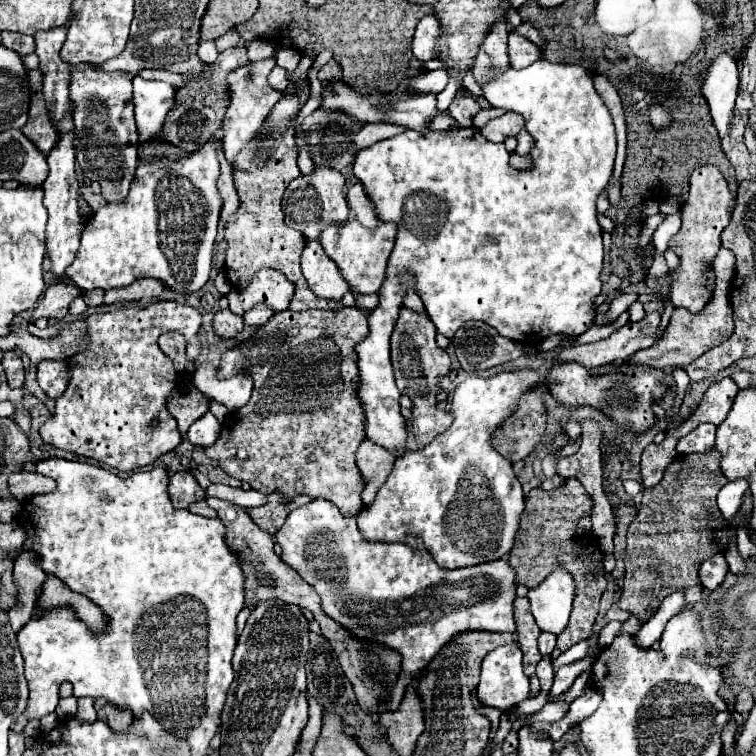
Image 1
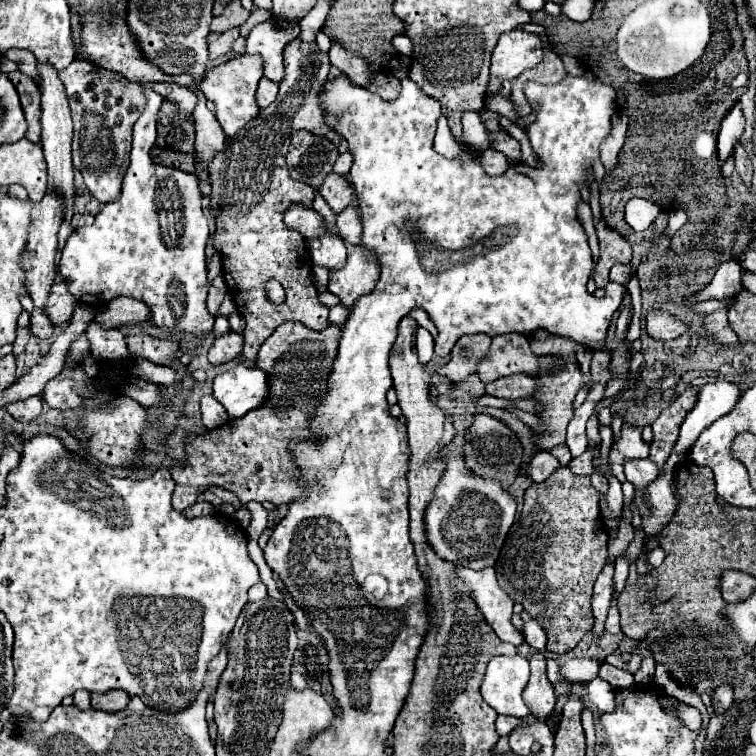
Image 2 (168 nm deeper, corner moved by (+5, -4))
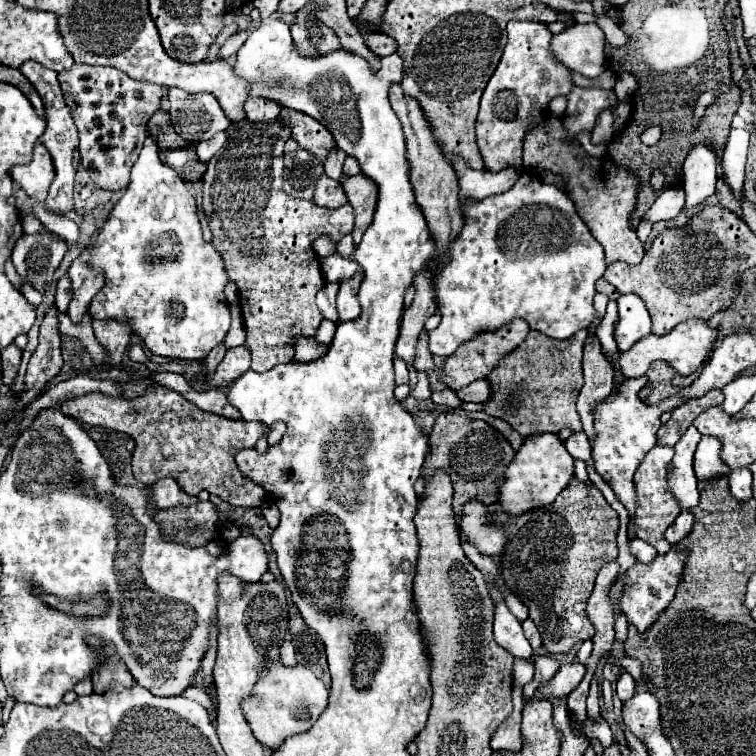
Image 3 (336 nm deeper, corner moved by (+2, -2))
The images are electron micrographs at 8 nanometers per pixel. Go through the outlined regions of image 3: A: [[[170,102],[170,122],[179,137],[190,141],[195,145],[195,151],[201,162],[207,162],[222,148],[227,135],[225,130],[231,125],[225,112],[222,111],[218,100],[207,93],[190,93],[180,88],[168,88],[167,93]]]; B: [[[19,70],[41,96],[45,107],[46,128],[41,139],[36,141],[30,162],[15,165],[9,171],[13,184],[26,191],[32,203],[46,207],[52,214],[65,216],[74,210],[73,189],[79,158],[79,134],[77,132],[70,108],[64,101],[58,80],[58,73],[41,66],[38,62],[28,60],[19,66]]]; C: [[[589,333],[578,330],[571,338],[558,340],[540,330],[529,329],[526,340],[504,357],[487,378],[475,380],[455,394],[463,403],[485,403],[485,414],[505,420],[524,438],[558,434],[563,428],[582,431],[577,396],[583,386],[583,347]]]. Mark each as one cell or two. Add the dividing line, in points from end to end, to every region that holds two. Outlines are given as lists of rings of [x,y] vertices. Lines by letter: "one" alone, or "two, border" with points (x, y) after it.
A: two, border (224, 131), (214, 133), (210, 137), (194, 144)
B: two, border (40, 140), (47, 149), (54, 168), (54, 177), (50, 182), (43, 203)
C: two, border (487, 378), (490, 383), (491, 395), (485, 403)

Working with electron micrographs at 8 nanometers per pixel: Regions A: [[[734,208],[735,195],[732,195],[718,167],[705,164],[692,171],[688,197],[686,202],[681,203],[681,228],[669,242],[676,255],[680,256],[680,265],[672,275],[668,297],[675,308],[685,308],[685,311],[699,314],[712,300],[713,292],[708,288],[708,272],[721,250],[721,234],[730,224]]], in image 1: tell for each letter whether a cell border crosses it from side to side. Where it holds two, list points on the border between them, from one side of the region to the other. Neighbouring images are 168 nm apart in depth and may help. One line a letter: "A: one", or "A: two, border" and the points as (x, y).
A: one

